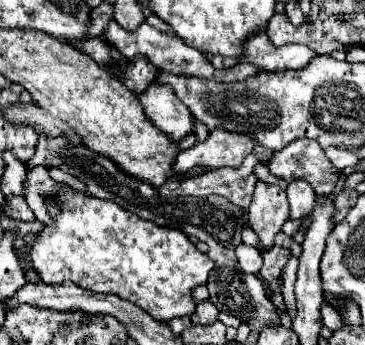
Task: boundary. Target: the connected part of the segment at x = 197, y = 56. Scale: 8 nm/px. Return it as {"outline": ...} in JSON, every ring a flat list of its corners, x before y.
{"outline":[[114,20,108,24,104,36,126,56,126,58,134,58,138,54,146,56,158,70,164,70,164,72,172,72,172,74,178,74,178,76,198,76,198,78,216,78,216,80,222,80,222,82,236,82,236,80,244,80,244,78,250,78,254,74,260,72,258,66,254,64,248,64,248,62,240,62,232,68,224,68,224,70,216,70,208,56,198,52,196,48,190,48,188,44,184,44,182,38,178,38,176,34,166,34,166,32,160,32,158,28,152,28,148,24,140,24,140,28,136,32,126,32,122,30,122,26,118,26]]}

